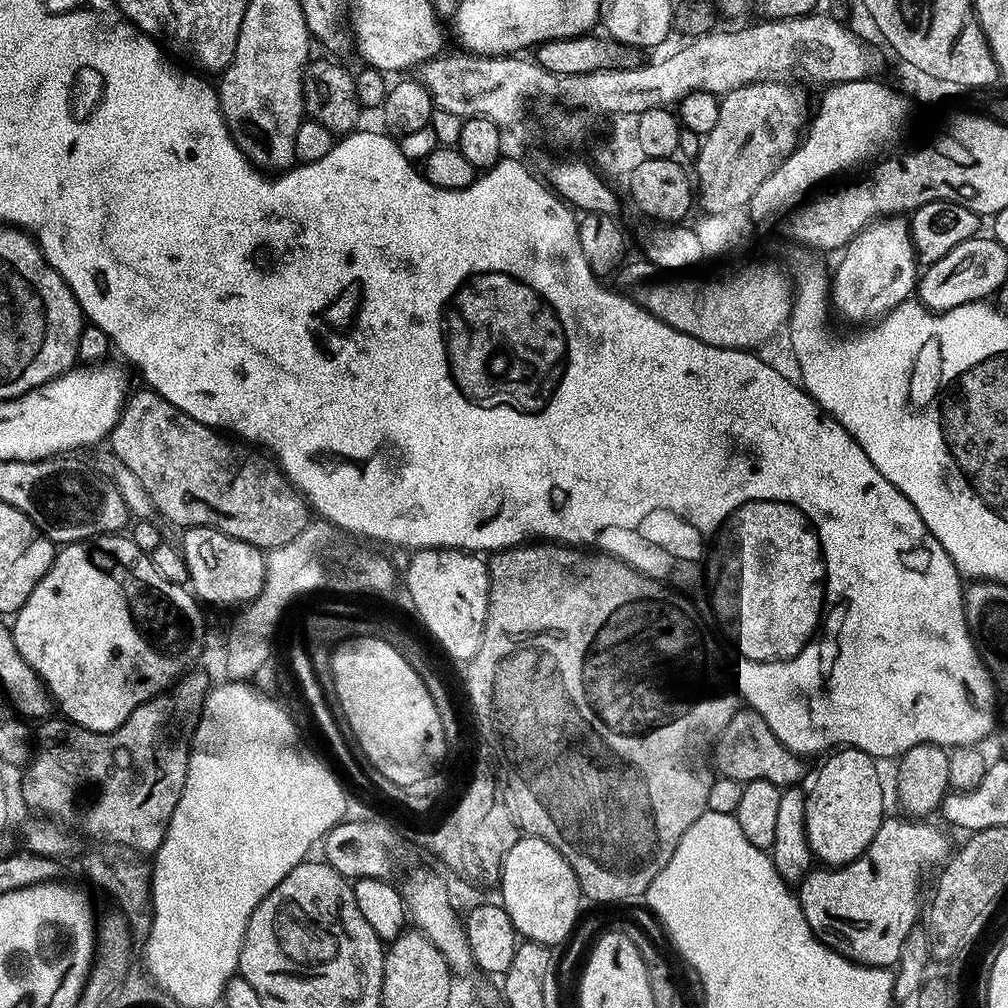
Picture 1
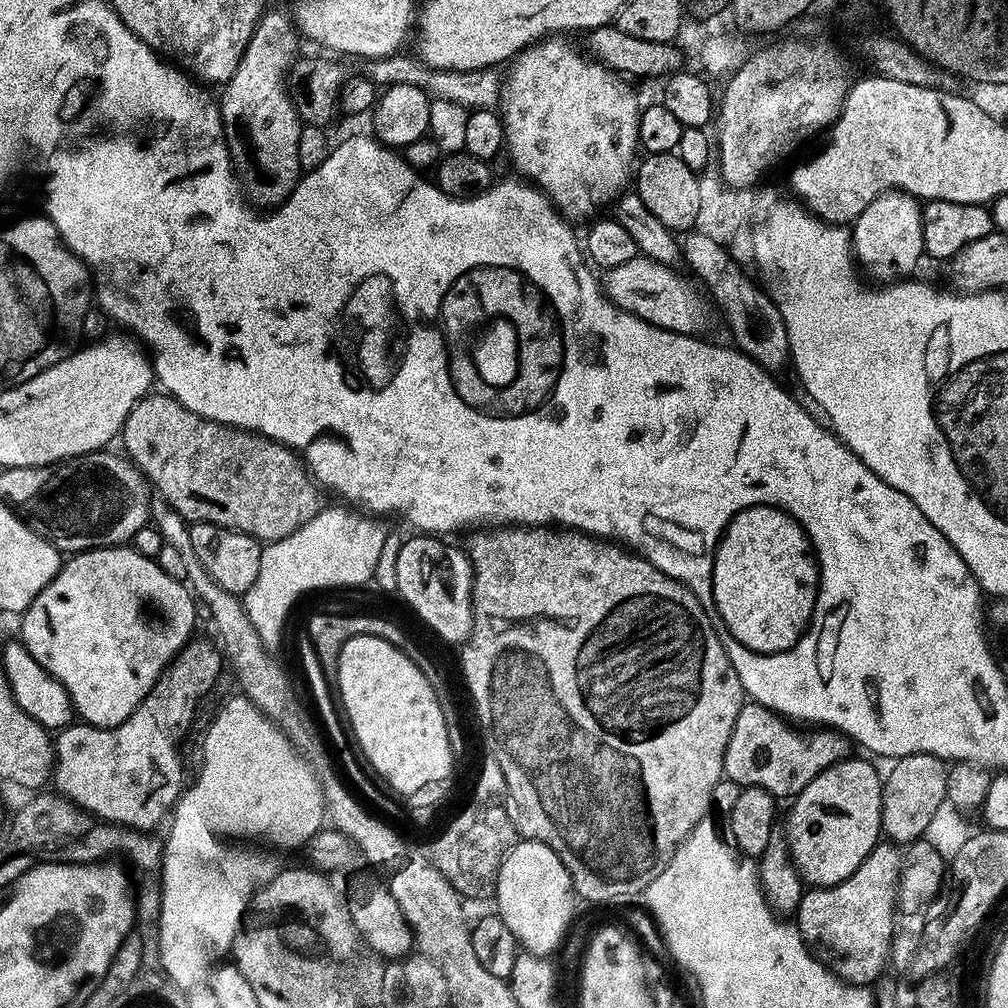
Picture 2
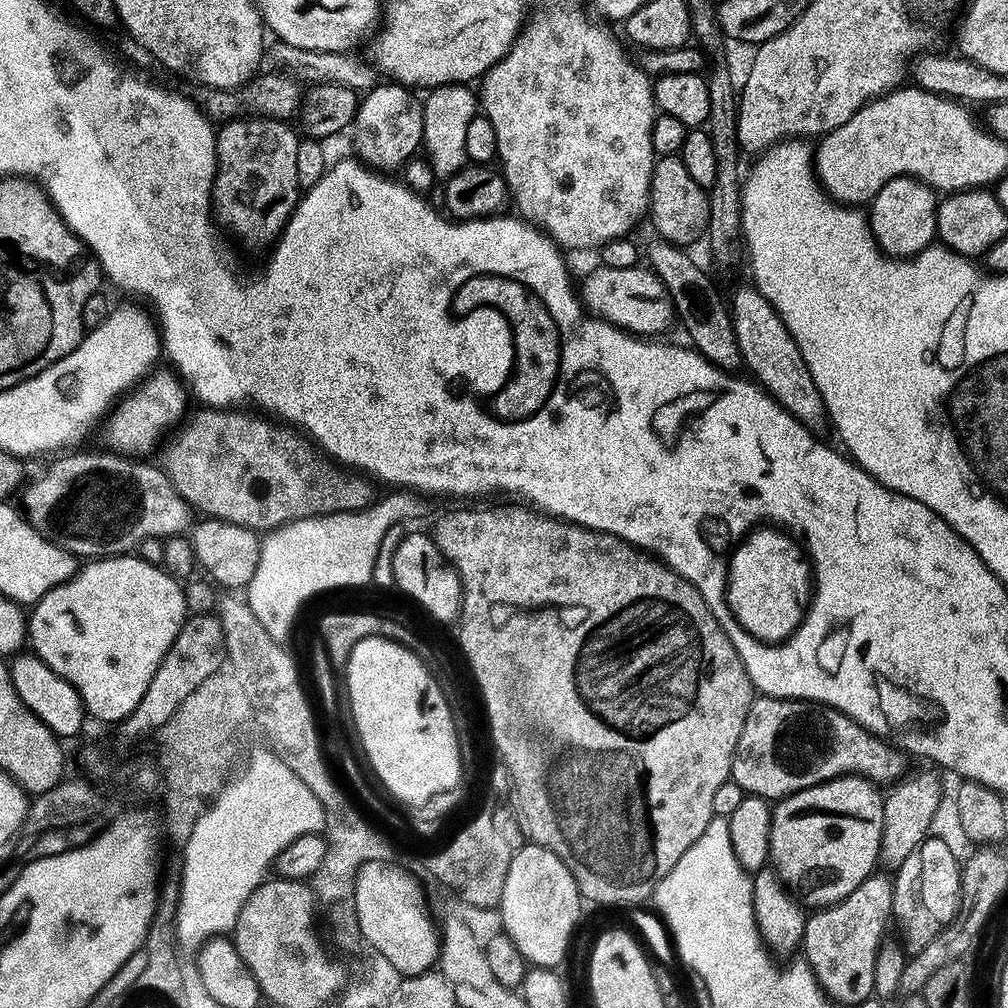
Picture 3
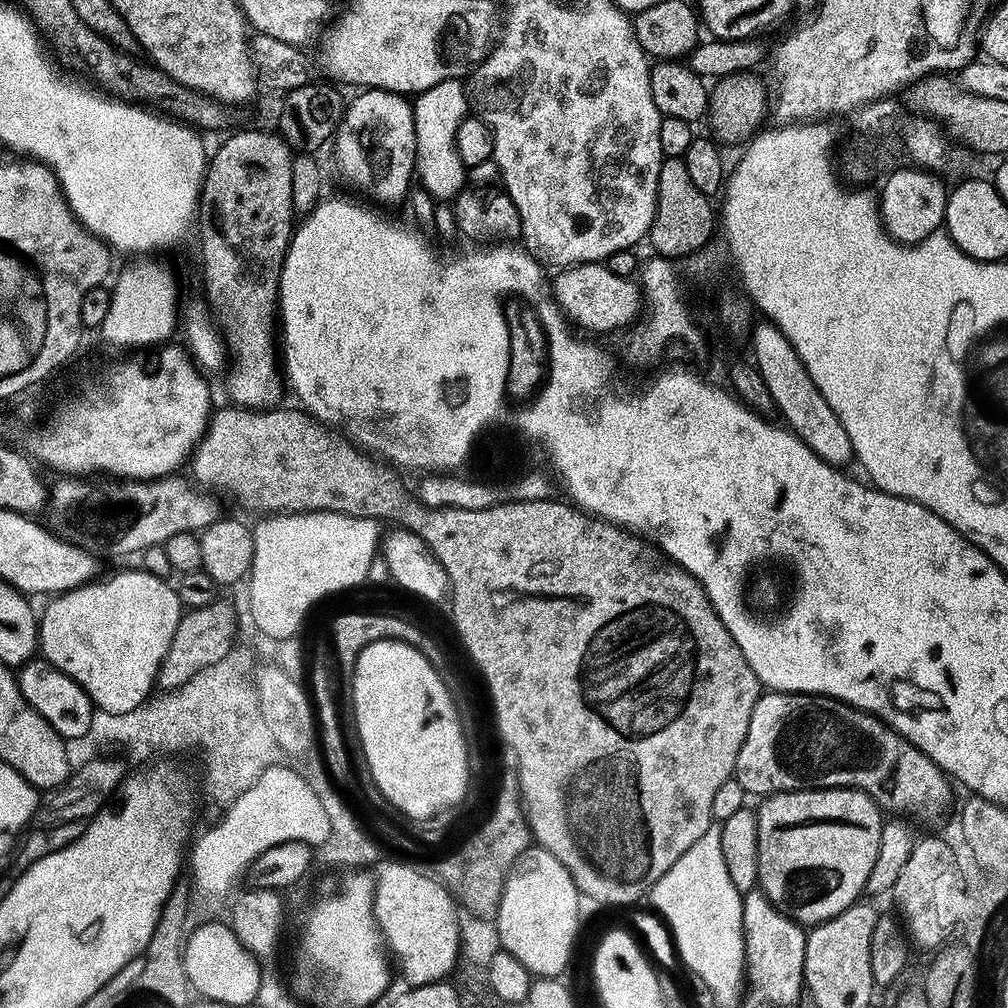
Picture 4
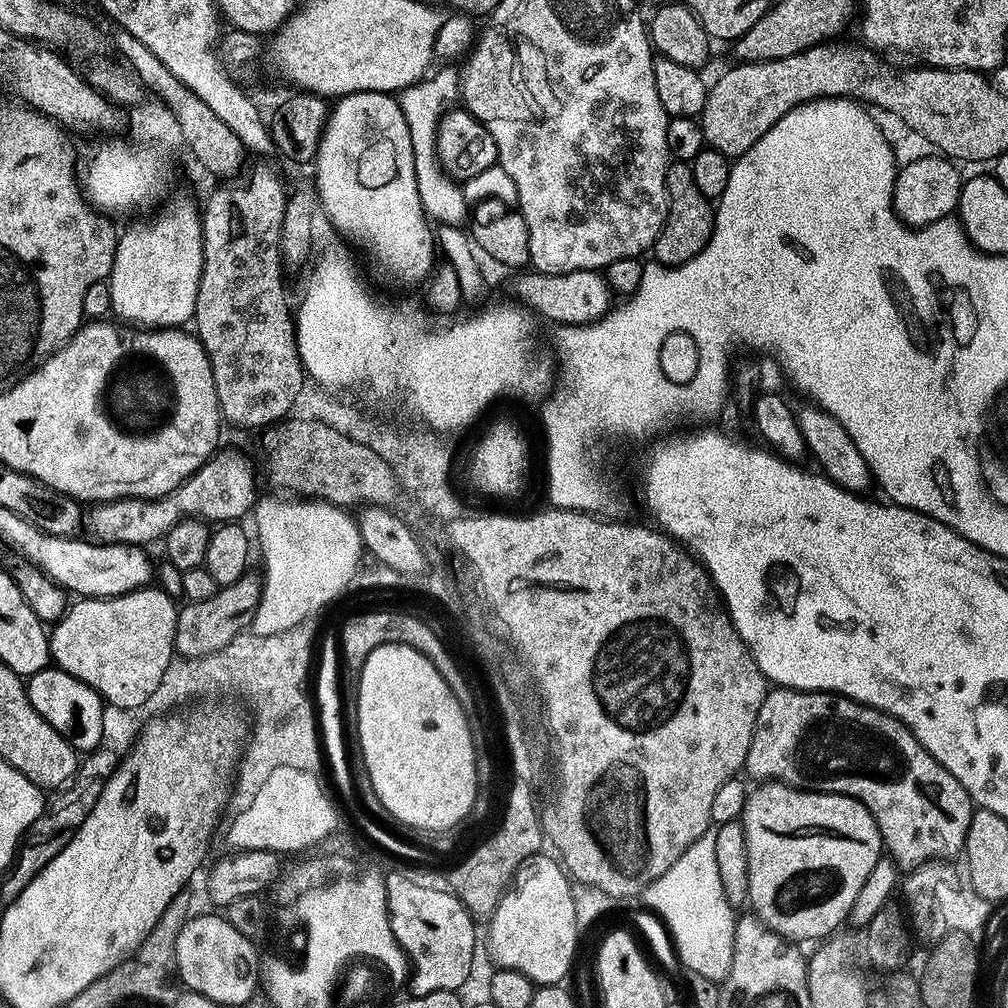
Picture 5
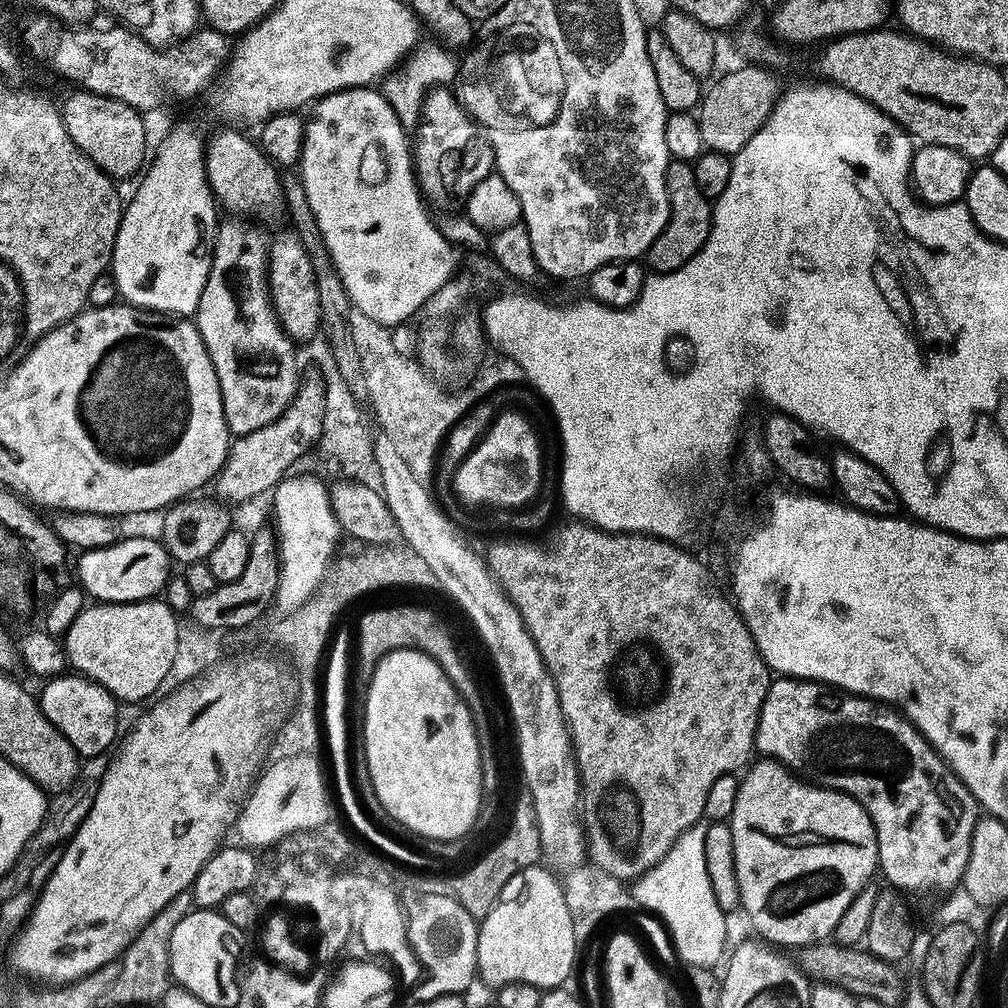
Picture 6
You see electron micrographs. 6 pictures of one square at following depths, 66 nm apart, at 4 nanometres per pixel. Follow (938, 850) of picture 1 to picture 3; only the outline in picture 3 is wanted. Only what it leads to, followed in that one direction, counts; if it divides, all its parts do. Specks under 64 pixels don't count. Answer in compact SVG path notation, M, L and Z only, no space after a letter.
M873 874L863 880L852 893L836 904L813 911L804 921L804 939L802 953L807 967L811 968L820 984L820 989L828 995L828 999L840 1004L858 1006L863 1000L873 995L874 962L876 951L879 950L884 935L884 919L887 921L892 915L892 880L889 877Z

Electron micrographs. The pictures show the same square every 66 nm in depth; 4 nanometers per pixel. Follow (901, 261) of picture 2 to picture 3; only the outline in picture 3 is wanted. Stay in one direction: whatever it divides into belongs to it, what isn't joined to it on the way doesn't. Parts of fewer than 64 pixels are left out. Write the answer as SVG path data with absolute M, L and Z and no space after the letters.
M895 176L890 182L886 182L886 186L882 186L882 190L878 190L876 197L870 201L872 213L869 211L866 219L872 225L872 237L876 239L877 245L893 258L911 258L915 256L923 248L929 247L936 236L937 203L937 193L929 185L923 184L921 180L911 176Z

